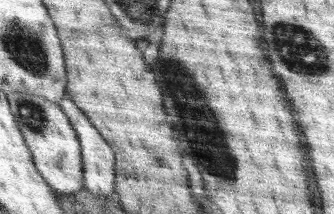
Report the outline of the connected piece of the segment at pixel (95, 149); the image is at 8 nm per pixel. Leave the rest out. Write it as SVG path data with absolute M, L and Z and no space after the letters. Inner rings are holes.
M64 98L60 104L67 111L76 127L83 146L84 176L86 192L92 196L112 198L114 196L114 152L104 142L102 135L94 128L83 107L74 98Z

